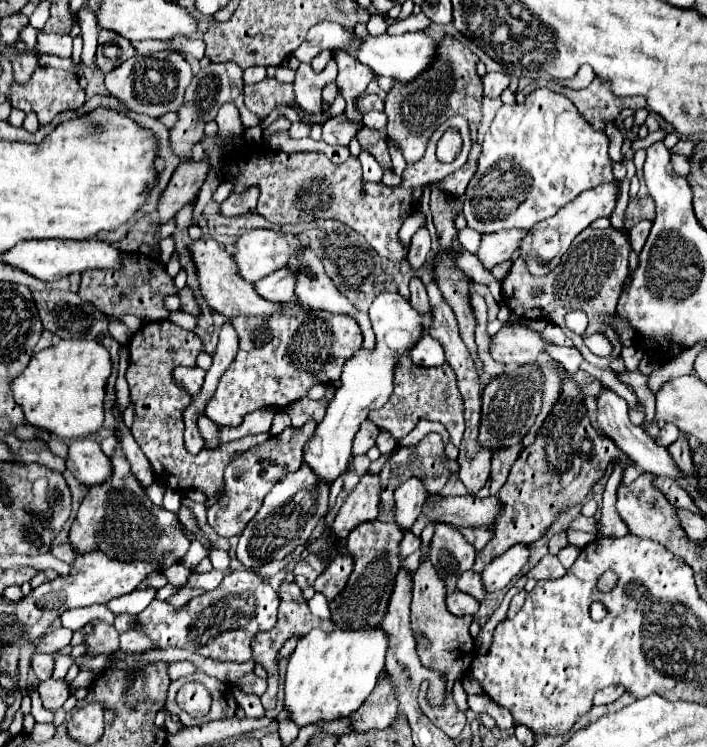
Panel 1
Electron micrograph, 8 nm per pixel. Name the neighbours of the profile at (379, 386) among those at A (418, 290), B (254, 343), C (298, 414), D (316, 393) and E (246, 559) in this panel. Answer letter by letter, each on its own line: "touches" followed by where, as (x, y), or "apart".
A: touches (414, 308)
B: touches (346, 360)
C: touches (324, 415)
D: touches (334, 395)
E: touches (314, 474)

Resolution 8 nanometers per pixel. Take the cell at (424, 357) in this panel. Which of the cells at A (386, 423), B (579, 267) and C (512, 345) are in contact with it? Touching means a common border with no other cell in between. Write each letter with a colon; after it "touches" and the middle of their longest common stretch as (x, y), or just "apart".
A: touches (422, 366)
B: apart
C: apart

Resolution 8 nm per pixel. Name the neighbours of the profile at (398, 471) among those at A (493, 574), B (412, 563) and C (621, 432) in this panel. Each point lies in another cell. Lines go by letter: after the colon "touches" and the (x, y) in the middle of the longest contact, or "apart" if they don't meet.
A: apart
B: apart
C: apart

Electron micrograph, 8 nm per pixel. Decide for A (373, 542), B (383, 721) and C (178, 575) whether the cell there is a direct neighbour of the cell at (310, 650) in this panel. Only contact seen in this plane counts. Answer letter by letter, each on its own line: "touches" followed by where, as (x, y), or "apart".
A: touches (359, 627)
B: touches (366, 698)
C: apart

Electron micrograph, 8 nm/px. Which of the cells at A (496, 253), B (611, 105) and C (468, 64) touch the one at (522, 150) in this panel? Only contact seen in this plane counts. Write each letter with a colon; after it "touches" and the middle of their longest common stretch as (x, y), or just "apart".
A: touches (506, 229)
B: touches (580, 112)
C: touches (474, 172)

